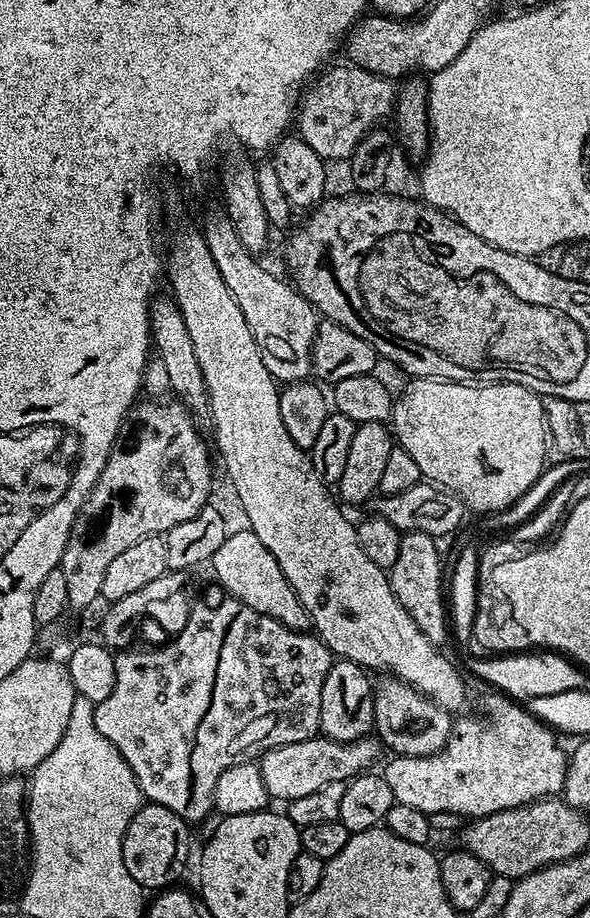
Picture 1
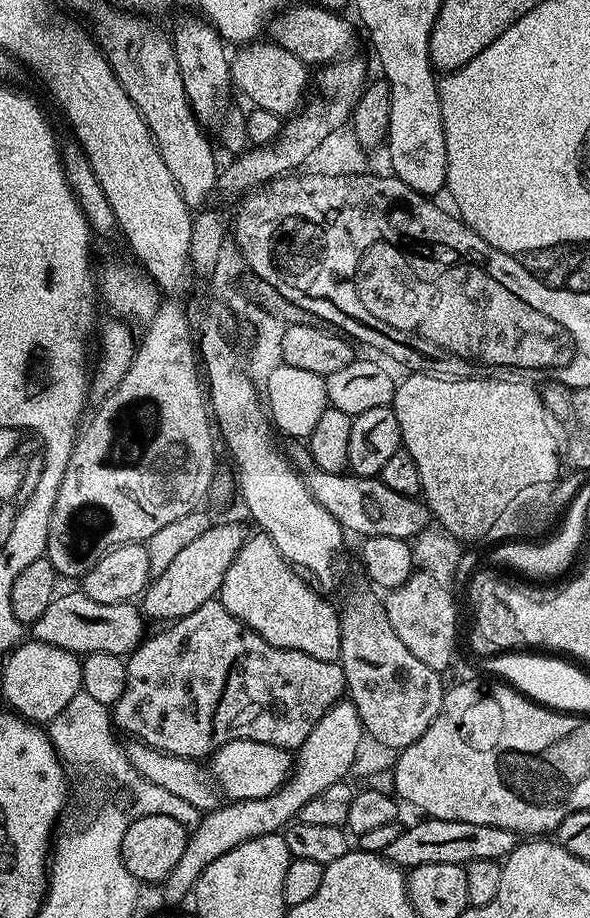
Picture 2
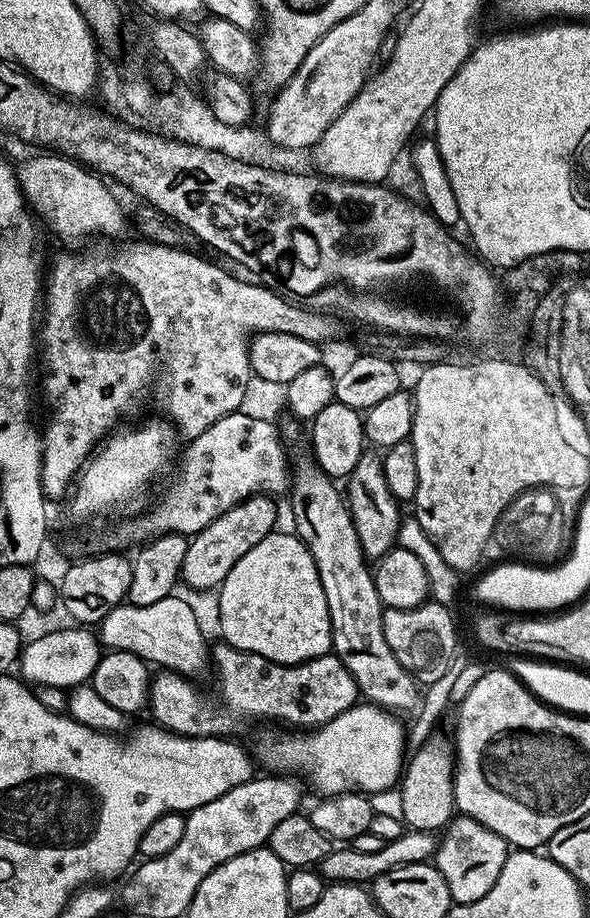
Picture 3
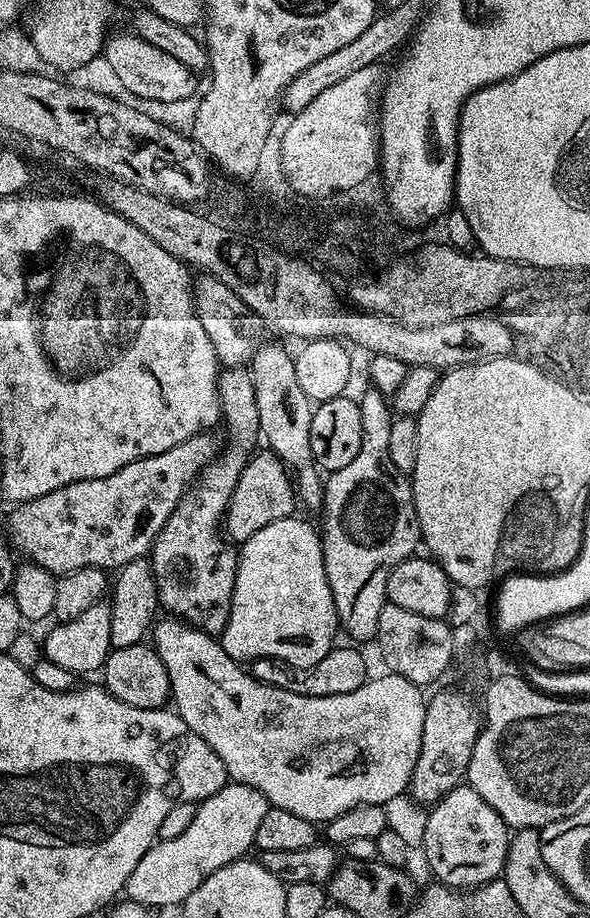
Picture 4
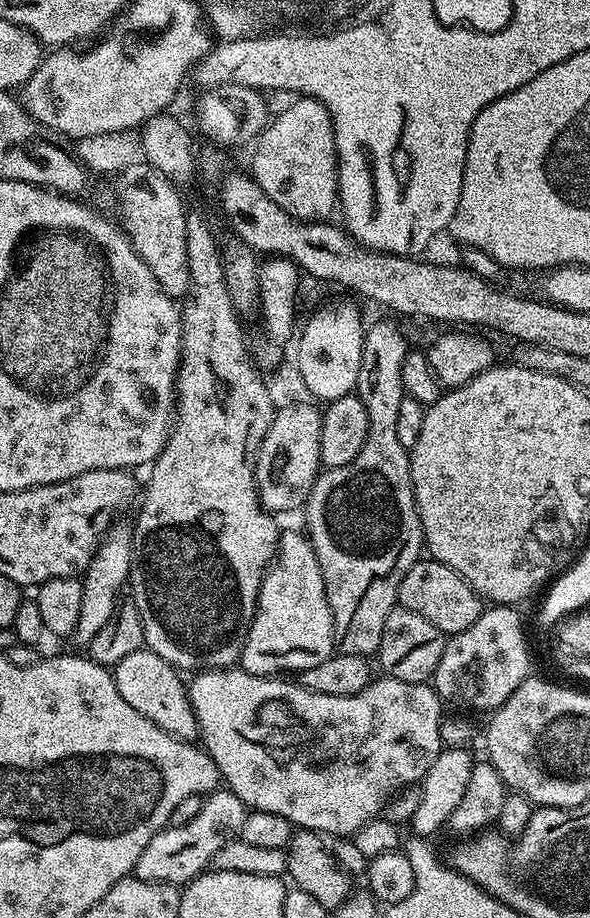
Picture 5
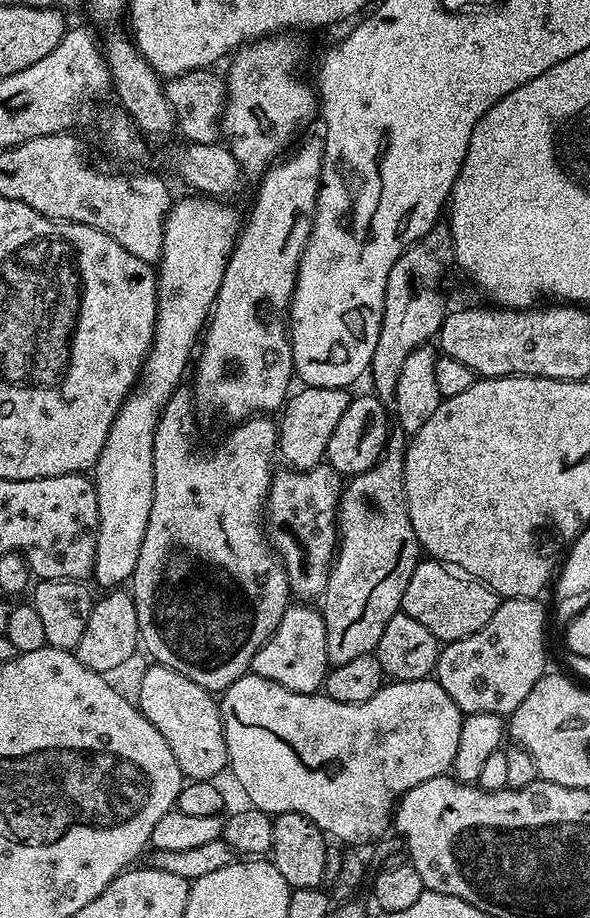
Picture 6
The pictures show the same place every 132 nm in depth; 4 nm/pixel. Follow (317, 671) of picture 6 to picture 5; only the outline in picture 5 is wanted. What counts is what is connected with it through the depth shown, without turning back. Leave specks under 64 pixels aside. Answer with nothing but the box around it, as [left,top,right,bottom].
[239,531,334,676]

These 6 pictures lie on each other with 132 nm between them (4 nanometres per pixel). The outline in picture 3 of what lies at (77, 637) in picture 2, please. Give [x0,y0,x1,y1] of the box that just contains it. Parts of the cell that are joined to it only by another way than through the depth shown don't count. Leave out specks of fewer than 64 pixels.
[98,594,210,677]

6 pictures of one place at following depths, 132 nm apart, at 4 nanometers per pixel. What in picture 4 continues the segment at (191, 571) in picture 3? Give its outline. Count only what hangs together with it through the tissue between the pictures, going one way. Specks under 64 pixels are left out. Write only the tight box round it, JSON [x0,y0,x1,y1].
[222,451,298,542]

